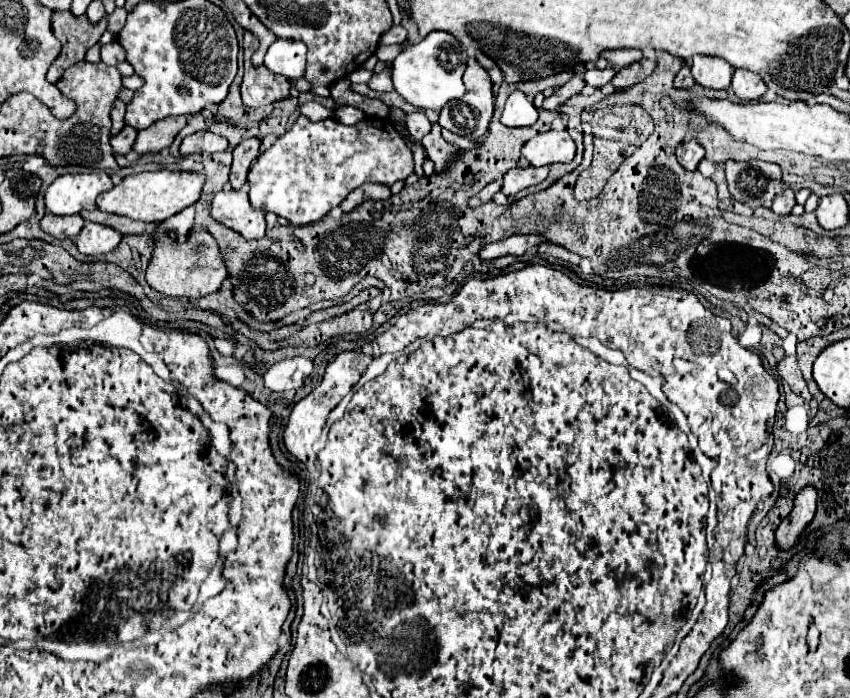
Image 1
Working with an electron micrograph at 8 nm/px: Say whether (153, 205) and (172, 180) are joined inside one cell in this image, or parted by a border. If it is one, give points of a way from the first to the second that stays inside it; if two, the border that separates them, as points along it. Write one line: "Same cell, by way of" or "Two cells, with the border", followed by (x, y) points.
Same cell, by way of (166, 196)

